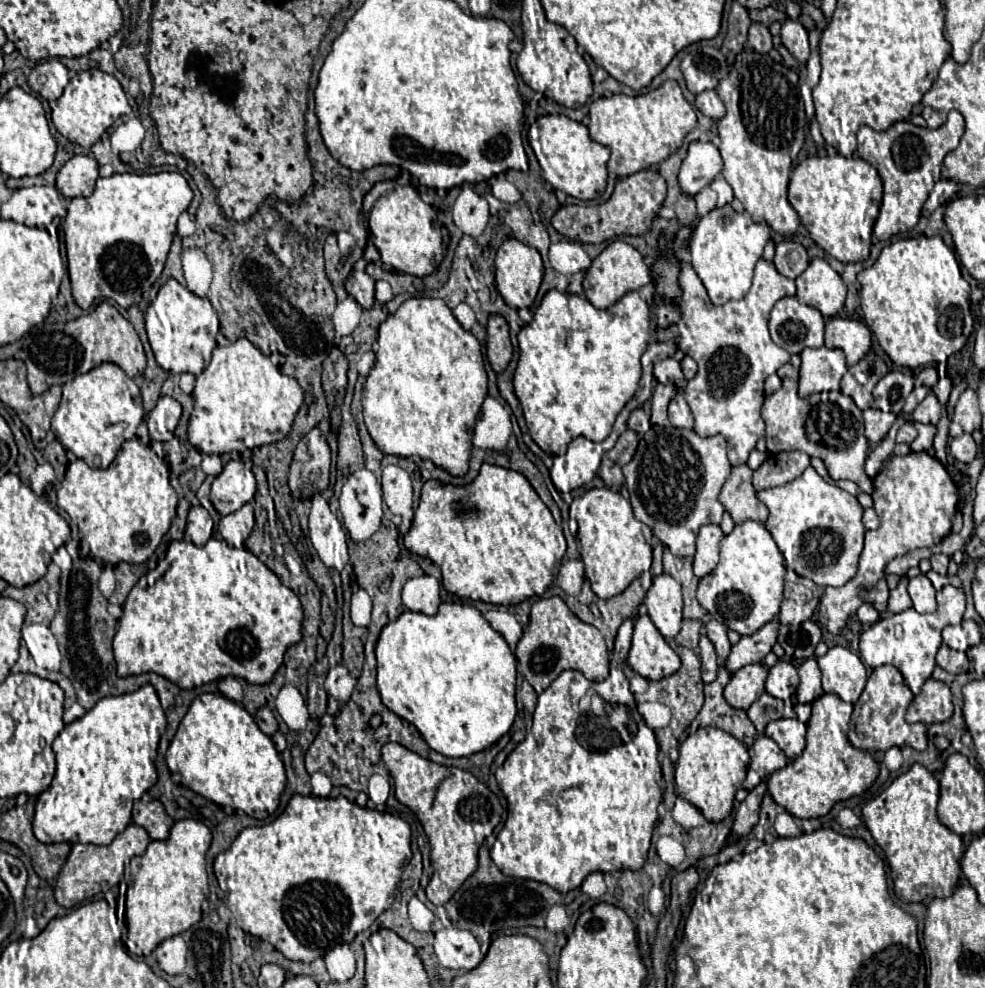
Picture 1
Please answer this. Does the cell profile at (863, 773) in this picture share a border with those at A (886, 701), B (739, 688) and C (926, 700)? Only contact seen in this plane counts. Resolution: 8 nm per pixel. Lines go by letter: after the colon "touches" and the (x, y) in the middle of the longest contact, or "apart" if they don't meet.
A: touches (849, 740)
B: apart
C: apart

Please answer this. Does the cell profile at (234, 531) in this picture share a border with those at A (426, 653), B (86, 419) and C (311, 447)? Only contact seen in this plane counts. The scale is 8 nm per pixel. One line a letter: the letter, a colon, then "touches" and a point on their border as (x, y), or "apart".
A: apart
B: apart
C: apart

